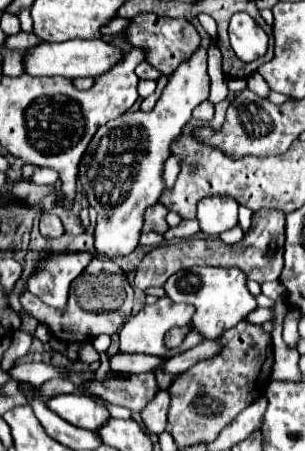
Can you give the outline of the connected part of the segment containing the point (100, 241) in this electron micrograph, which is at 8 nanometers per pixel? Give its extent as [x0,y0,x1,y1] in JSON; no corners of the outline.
[79,47,209,259]

